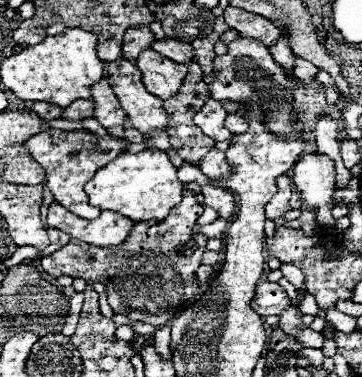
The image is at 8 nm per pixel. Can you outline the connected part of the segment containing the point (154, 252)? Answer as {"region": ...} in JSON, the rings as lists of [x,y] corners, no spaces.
{"region":[[[185,190],[181,204],[173,208],[163,222],[135,222],[125,242],[139,244],[139,248],[127,248],[127,252],[123,252],[121,246],[99,248],[71,238],[69,244],[51,256],[41,258],[41,268],[51,278],[65,274],[71,278],[83,278],[87,282],[101,282],[115,314],[125,314],[133,320],[149,322],[159,328],[181,314],[199,296],[195,270],[199,268],[201,254],[205,250],[191,246],[189,242],[193,240],[193,226],[201,212],[203,206],[197,204],[195,194]]]}

